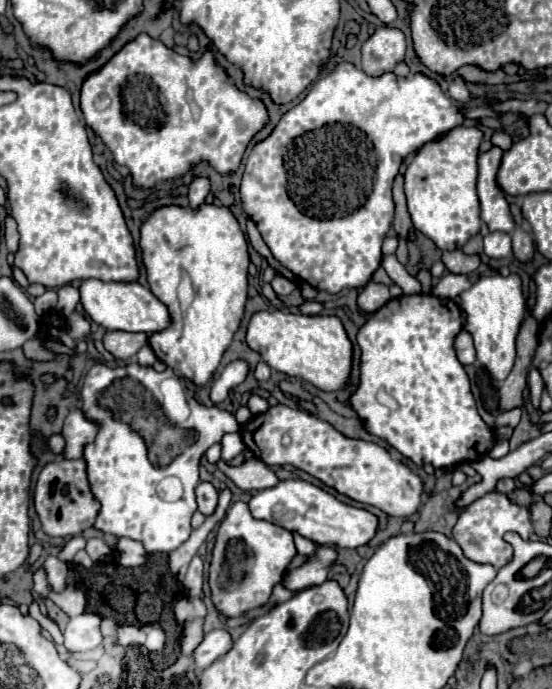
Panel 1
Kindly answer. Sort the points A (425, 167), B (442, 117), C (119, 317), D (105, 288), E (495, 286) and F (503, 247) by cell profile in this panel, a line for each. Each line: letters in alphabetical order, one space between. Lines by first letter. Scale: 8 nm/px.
A
B
C D
E
F

